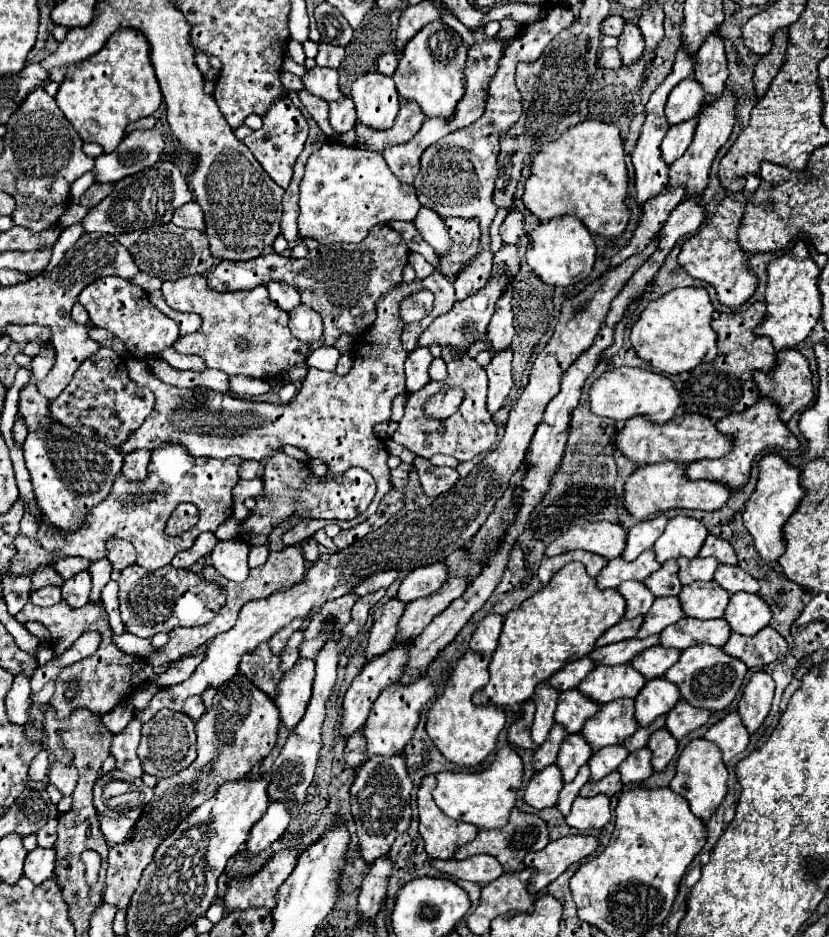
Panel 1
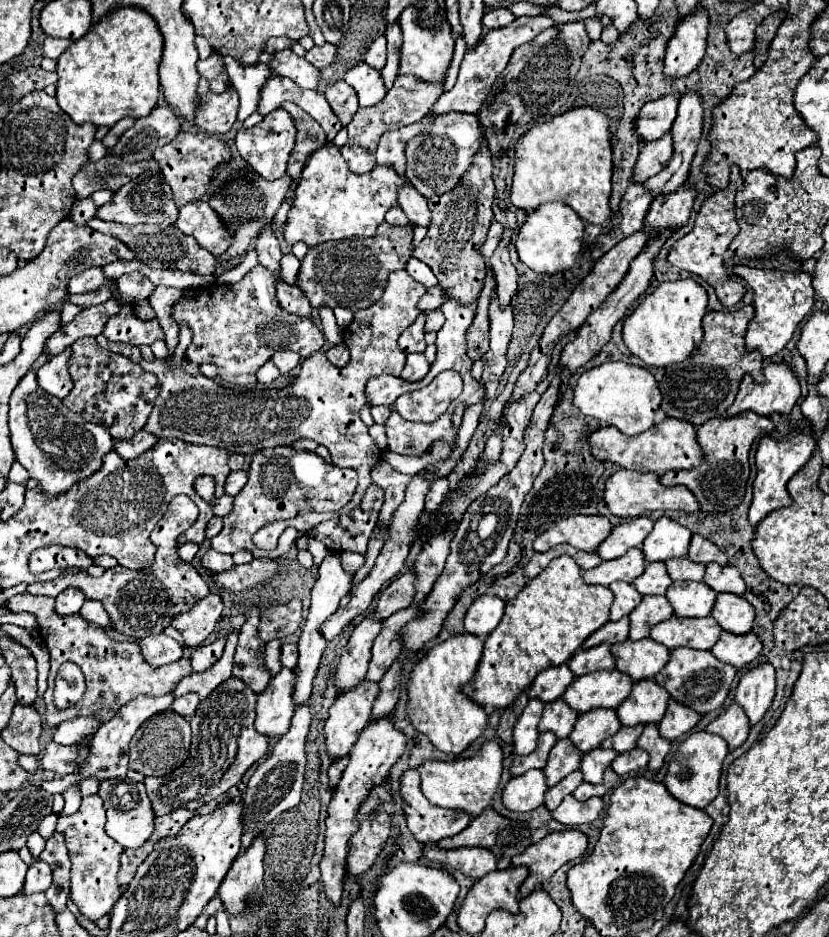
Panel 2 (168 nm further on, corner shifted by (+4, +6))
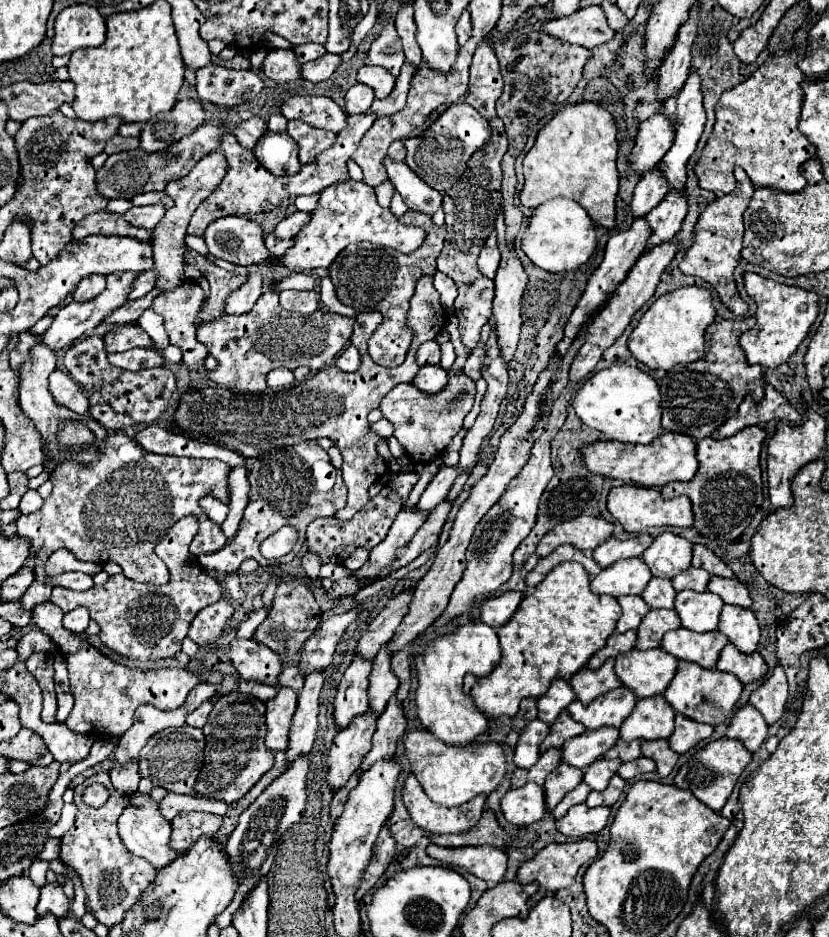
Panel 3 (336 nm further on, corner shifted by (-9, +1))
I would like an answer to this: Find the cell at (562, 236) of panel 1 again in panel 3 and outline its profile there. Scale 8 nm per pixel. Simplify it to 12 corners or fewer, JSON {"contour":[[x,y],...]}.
{"contour":[[576,200],[532,210],[522,250],[542,270],[576,270],[596,250]]}

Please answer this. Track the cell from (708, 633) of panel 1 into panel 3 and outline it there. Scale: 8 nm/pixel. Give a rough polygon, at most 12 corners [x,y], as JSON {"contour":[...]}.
{"contour":[[668,632],[660,648],[676,660],[714,668],[724,634]]}

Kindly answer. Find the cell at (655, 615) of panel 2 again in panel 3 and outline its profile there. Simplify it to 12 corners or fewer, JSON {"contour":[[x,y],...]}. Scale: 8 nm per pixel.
{"contour":[[650,610],[636,630],[636,650],[658,648],[680,628],[674,610]]}

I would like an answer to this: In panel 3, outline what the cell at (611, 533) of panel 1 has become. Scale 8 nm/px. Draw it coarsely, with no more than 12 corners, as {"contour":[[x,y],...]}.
{"contour":[[580,514],[540,538],[536,554],[562,544],[594,550],[612,536],[604,518]]}

